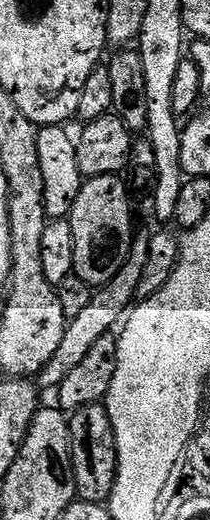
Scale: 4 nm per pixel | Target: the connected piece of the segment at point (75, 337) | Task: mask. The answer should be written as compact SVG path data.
M141 240L132 246L125 264L122 264L108 283L104 284L100 291L91 301L91 305L83 308L70 324L66 326L63 344L59 345L54 357L43 370L39 371L35 382L40 392L45 391L56 392L60 390L63 381L66 380L67 374L72 369L84 366L89 353L93 347L105 336L109 329L120 322L124 311L132 304L136 298L139 281L145 272L146 261L149 259L149 243L148 240Z

